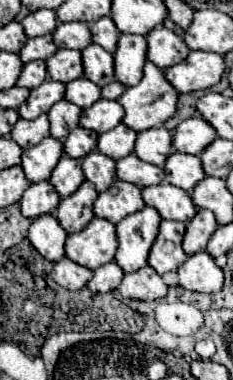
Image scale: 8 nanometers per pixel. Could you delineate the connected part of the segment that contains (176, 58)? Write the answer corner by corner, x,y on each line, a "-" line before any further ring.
159,25
147,35
147,59
153,61
157,67
167,69
181,63
189,55
189,47
185,45
183,37
175,35
167,27

